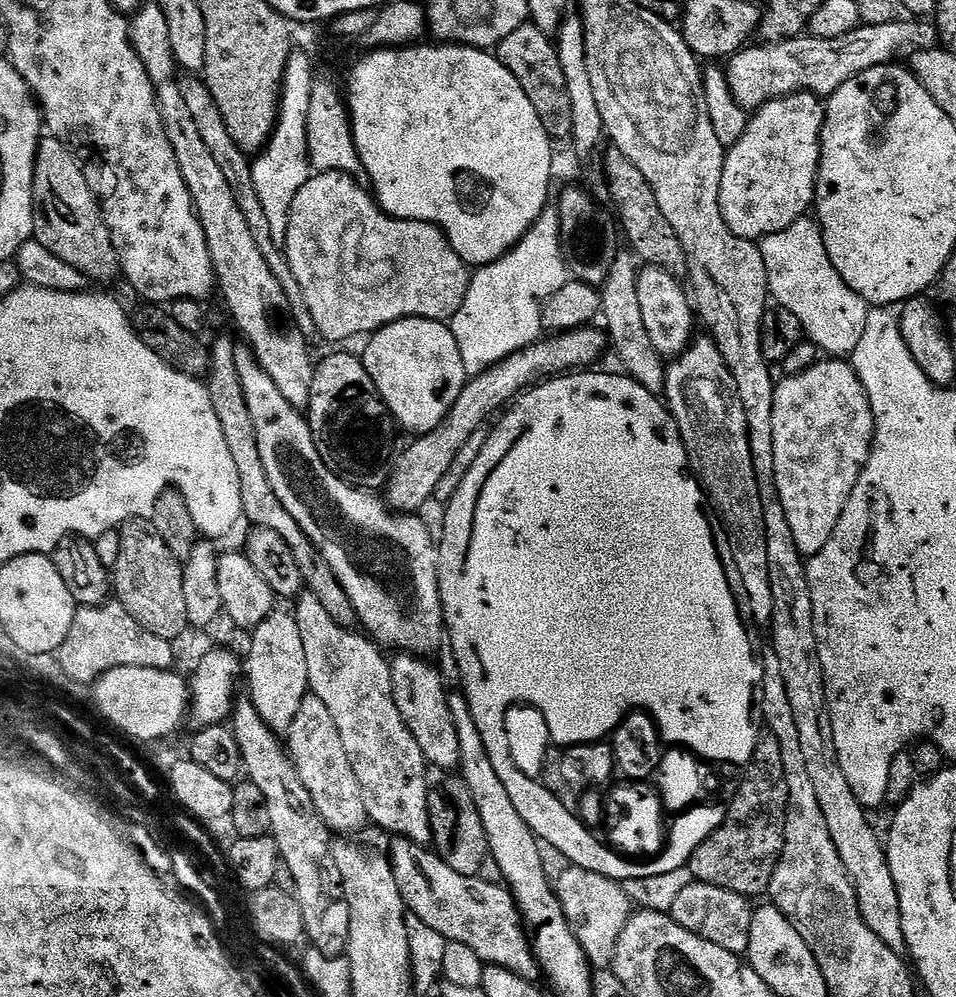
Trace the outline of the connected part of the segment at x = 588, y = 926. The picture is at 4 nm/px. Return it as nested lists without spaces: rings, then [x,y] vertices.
[[[575,866],[565,869],[565,872],[554,880],[556,896],[562,902],[564,913],[588,958],[588,963],[597,973],[607,973],[611,969],[613,958],[616,957],[618,938],[628,925],[628,919],[634,914],[633,900],[627,896],[621,881],[594,874],[594,870],[582,870]]]

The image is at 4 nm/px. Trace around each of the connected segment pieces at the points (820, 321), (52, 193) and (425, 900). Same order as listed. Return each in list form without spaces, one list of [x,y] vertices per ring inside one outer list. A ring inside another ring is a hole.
[[[812,218],[798,219],[790,226],[786,226],[786,230],[764,237],[759,241],[759,245],[762,258],[765,260],[771,299],[779,307],[790,310],[790,314],[794,314],[794,318],[802,322],[805,337],[809,341],[812,339],[824,354],[832,358],[851,357],[852,351],[858,346],[858,341],[862,339],[862,333],[866,330],[870,306],[850,286],[846,286],[842,274],[834,270],[834,262],[830,262],[830,254],[826,254],[819,223]]]
[[[48,134],[36,152],[36,199],[39,239],[62,262],[70,262],[89,281],[108,284],[122,272],[120,255],[112,241],[112,232],[104,221],[96,189],[82,160],[61,137]]]
[[[396,838],[390,851],[392,869],[398,878],[398,884],[404,894],[405,905],[413,917],[416,916],[432,932],[445,936],[445,941],[470,946],[478,958],[482,958],[485,965],[505,968],[523,977],[524,980],[539,981],[542,967],[534,951],[533,941],[530,939],[529,929],[520,915],[520,907],[512,897],[511,891],[503,883],[491,884],[480,876],[458,874],[431,847],[415,844],[407,838]]]

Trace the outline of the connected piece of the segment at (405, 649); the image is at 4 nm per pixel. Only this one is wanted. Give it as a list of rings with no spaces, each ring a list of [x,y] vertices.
[[[237,347],[236,369],[249,406],[250,418],[256,428],[256,445],[261,452],[262,466],[272,491],[280,499],[280,505],[290,510],[305,537],[325,556],[326,562],[342,582],[348,597],[354,602],[359,623],[364,623],[363,631],[385,649],[397,648],[395,651],[400,654],[432,658],[446,644],[446,617],[440,597],[440,549],[437,537],[432,537],[433,529],[419,515],[401,514],[393,510],[381,497],[381,501],[376,497],[379,495],[357,488],[339,472],[335,472],[324,461],[316,445],[316,435],[312,433],[307,415],[278,388],[274,378],[270,378],[270,374],[256,360],[251,347]]]

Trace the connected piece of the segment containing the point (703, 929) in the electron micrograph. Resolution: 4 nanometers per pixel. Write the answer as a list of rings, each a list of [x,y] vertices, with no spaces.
[[[695,882],[679,893],[670,915],[686,930],[706,938],[706,942],[714,942],[714,946],[722,946],[722,950],[730,950],[734,955],[743,957],[750,946],[753,911],[754,904],[749,897],[735,893],[733,890],[723,889],[722,886]]]

